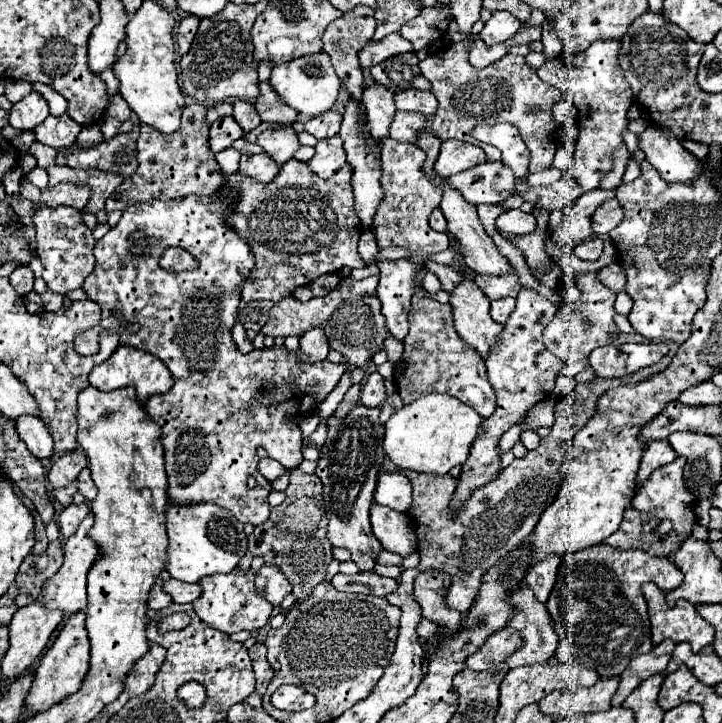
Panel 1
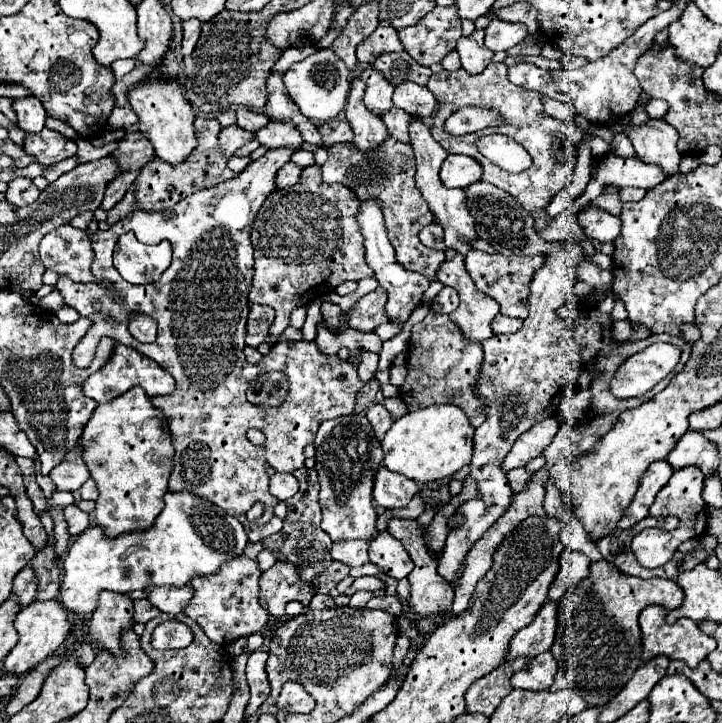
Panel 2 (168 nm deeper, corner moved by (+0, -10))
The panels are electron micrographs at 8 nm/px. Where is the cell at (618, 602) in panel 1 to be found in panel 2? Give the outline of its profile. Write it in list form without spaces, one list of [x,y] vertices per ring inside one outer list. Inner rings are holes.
[[[606,560],[592,562],[590,574],[558,602],[558,630],[550,648],[558,662],[558,672],[550,690],[574,688],[586,698],[588,706],[608,704],[642,666],[642,632],[638,626],[638,614],[650,604],[674,610],[682,600],[684,592],[674,580],[644,580],[622,574]]]

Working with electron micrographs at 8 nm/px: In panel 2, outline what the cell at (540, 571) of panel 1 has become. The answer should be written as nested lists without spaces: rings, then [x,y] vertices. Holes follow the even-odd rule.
[[[564,550],[560,566],[558,566],[558,574],[554,576],[554,582],[550,584],[548,590],[548,602],[556,602],[560,600],[570,588],[574,588],[578,584],[578,580],[586,578],[588,574],[588,566],[590,566],[590,558],[584,556],[582,552],[576,550]]]

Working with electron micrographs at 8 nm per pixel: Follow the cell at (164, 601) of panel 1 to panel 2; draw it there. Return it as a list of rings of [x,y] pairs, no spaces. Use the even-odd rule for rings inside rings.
[[[146,598],[144,600],[134,600],[134,622],[148,622],[152,618],[156,618],[160,614],[160,610],[156,606],[152,606]]]

